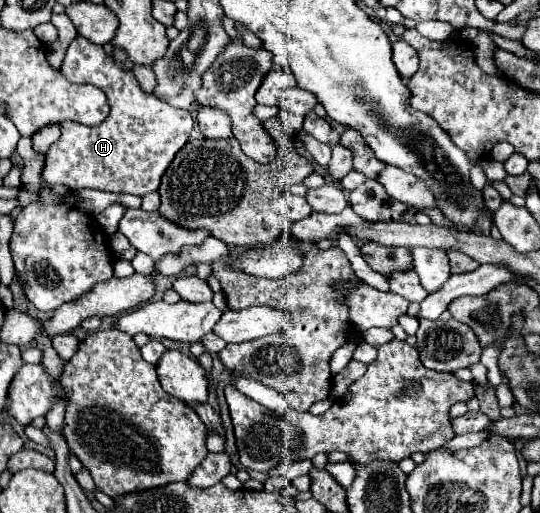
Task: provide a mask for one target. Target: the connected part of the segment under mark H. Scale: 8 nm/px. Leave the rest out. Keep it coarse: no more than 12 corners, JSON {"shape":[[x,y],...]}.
{"shape":[[76,35],[62,75],[108,95],[48,149],[50,185],[156,191],[194,127]]}

